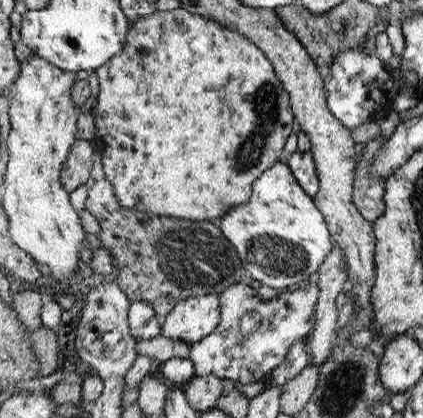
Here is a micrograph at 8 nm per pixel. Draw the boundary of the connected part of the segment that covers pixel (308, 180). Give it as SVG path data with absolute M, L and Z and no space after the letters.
M296 150L292 155L288 156L286 163L290 165L292 174L294 174L294 178L300 184L302 190L311 198L316 196L320 191L320 177L317 173L313 153Z

